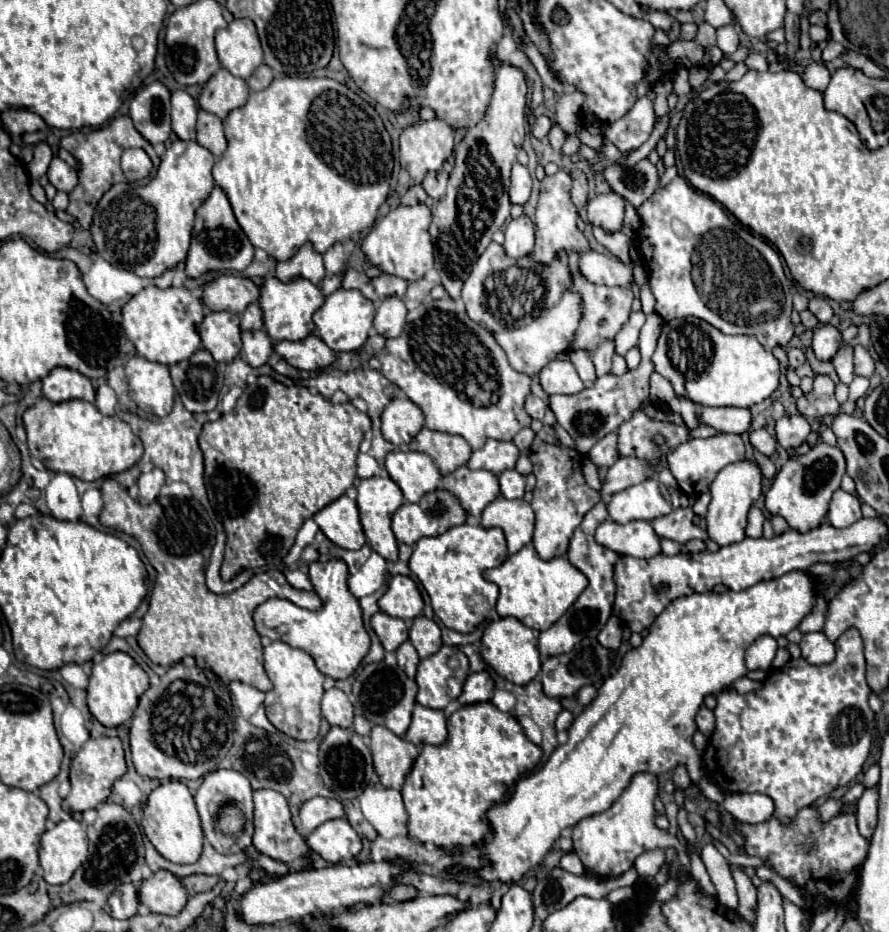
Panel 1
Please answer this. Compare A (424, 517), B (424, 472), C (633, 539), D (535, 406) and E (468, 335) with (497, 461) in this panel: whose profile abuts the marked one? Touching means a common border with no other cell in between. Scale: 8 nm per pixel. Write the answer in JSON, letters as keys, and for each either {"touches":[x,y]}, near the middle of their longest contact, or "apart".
{"A":"apart","B":"apart","C":"apart","D":"apart","E":{"touches":[493,439]}}

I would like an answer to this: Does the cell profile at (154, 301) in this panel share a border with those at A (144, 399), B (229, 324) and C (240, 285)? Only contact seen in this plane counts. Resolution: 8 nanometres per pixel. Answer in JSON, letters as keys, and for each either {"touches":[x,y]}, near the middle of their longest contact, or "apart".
{"A":{"touches":[154,361]},"B":{"touches":[197,330]},"C":{"touches":[203,304]}}

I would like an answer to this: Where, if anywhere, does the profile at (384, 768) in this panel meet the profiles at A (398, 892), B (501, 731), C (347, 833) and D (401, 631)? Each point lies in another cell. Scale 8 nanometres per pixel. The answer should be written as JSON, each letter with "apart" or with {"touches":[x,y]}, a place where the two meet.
{"A":"apart","B":{"touches":[408,772]},"C":"apart","D":"apart"}

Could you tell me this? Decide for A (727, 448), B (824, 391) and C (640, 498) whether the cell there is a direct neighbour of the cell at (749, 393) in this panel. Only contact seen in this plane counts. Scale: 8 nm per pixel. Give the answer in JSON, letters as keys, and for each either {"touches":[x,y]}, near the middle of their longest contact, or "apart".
{"A":"apart","B":"apart","C":"apart"}

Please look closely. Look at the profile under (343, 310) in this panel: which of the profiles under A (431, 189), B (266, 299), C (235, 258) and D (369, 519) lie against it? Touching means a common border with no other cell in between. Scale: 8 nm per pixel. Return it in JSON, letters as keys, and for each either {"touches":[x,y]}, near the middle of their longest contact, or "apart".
{"A":"apart","B":{"touches":[315,311]},"C":"apart","D":"apart"}

